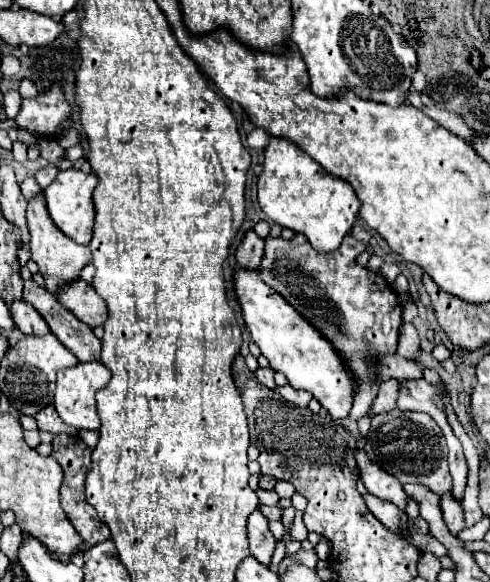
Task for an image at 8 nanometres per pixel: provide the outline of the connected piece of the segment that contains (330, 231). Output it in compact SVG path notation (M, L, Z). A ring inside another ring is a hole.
M285 138L269 140L257 188L257 200L265 216L283 228L305 234L311 246L319 252L333 252L339 248L343 236L351 232L361 206L349 182L333 178L333 174L321 170L319 162L313 162L309 154Z

